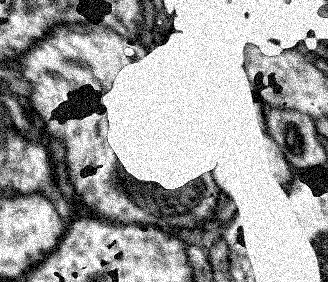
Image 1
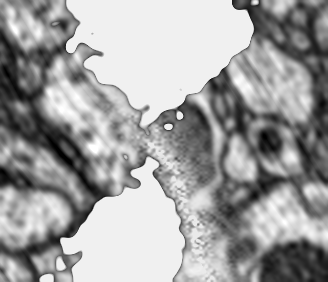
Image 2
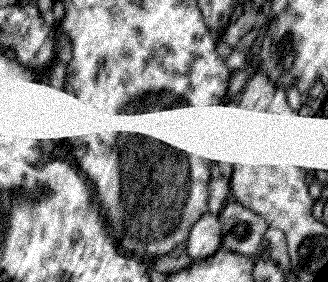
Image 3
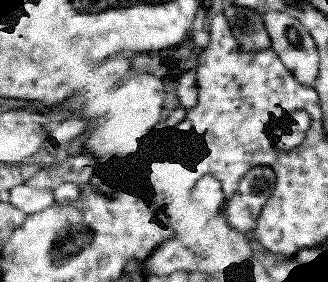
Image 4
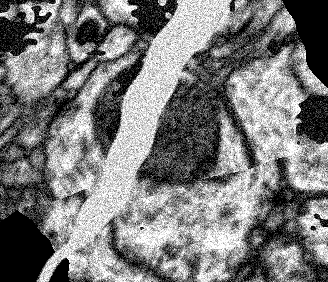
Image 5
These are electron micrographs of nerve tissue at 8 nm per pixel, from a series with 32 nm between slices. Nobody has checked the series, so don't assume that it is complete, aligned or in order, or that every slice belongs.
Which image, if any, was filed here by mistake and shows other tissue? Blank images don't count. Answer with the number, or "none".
4

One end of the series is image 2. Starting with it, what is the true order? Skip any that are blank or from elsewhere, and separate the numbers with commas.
2, 1, 3, 5

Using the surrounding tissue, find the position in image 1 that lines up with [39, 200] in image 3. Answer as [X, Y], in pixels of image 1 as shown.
[48, 260]

